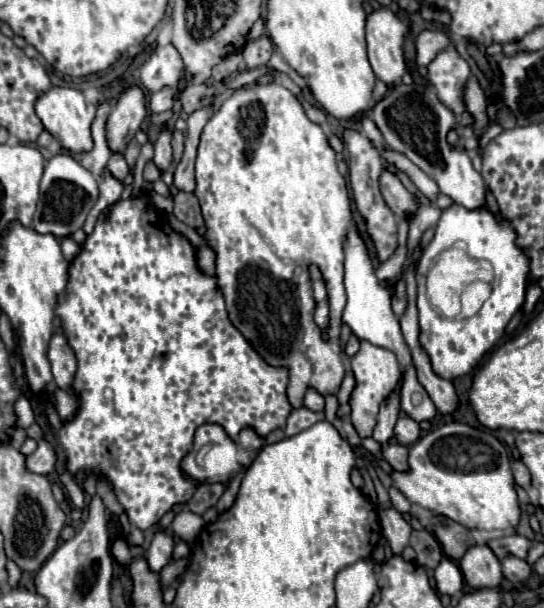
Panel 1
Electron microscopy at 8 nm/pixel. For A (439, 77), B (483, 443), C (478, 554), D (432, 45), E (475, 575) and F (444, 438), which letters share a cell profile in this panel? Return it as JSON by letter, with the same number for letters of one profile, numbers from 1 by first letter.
{"A":1,"B":2,"C":3,"D":4,"E":3,"F":2}

